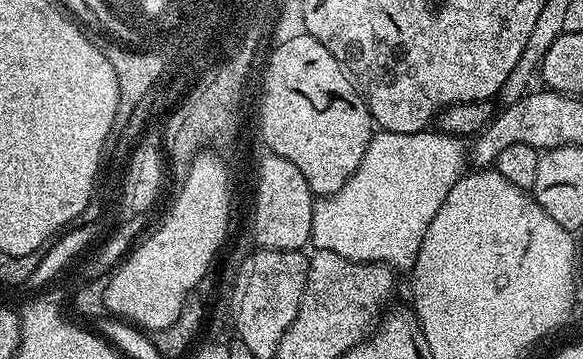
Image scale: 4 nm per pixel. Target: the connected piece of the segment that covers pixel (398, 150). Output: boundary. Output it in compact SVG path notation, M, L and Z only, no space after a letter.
M384 130L374 133L355 174L335 195L318 197L314 201L312 247L318 251L331 249L340 257L357 263L386 264L398 271L412 269L431 219L439 212L451 187L465 174L468 156L462 137L447 135L440 130L415 134L395 134Z

